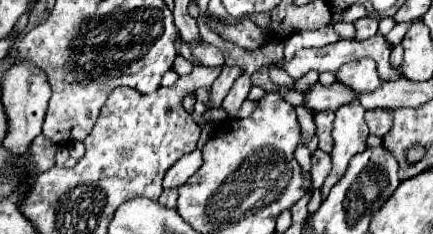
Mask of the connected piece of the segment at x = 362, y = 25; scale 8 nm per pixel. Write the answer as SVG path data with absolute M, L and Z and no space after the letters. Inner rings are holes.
M371 17L357 19L357 21L353 21L353 25L355 25L355 37L353 39L363 41L363 39L367 39L367 37L377 33L377 21L371 19Z

